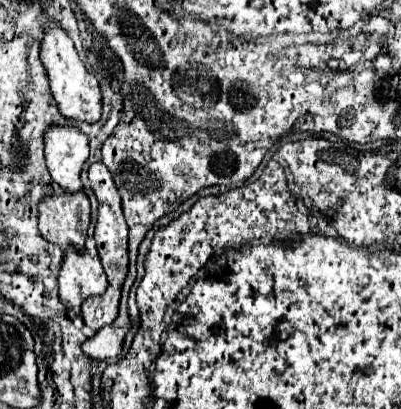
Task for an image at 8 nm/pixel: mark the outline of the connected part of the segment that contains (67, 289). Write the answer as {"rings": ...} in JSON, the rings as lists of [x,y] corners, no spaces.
{"rings":[[[69,250],[69,254],[65,254],[57,282],[59,302],[67,310],[73,310],[75,316],[81,316],[83,300],[103,296],[107,290],[107,278],[99,256],[91,256],[87,250],[81,254]]]}

